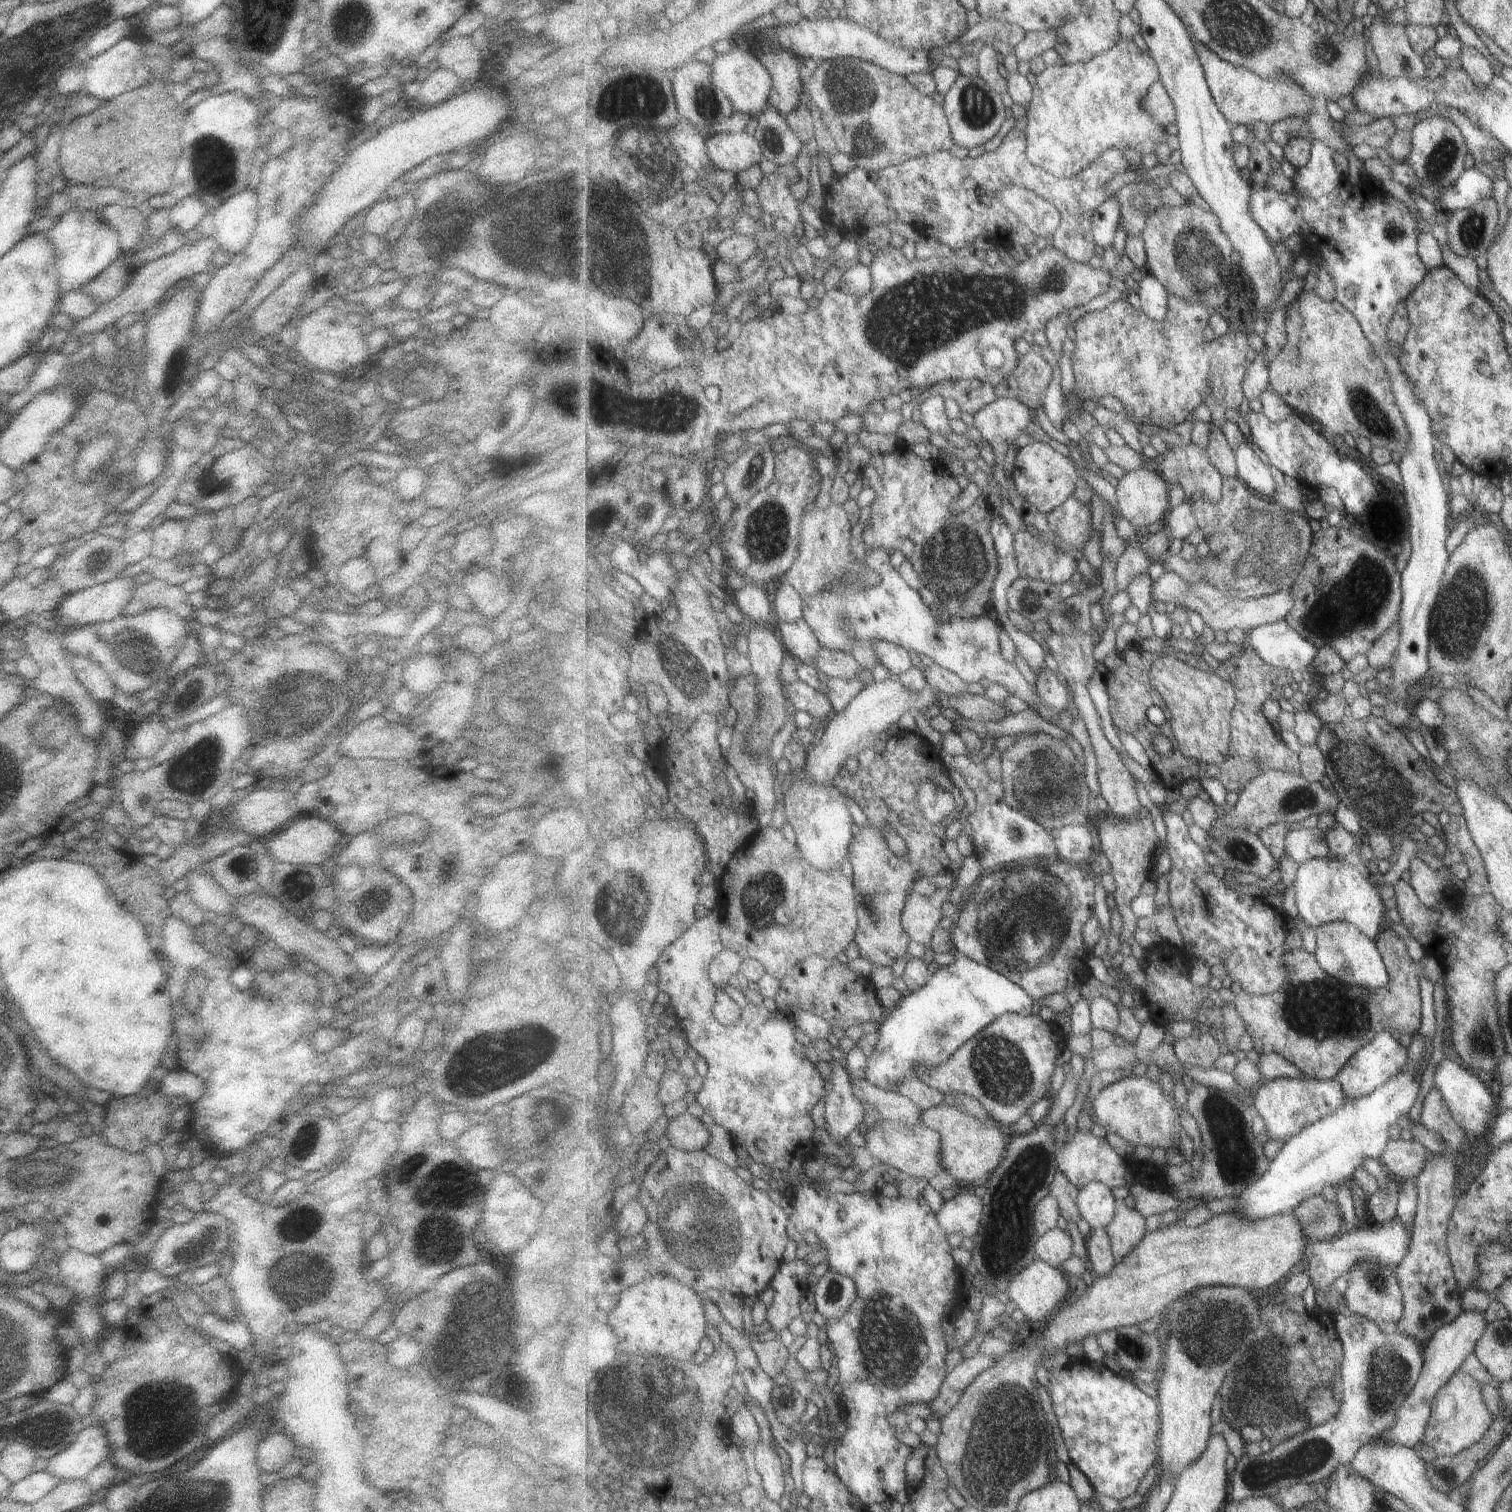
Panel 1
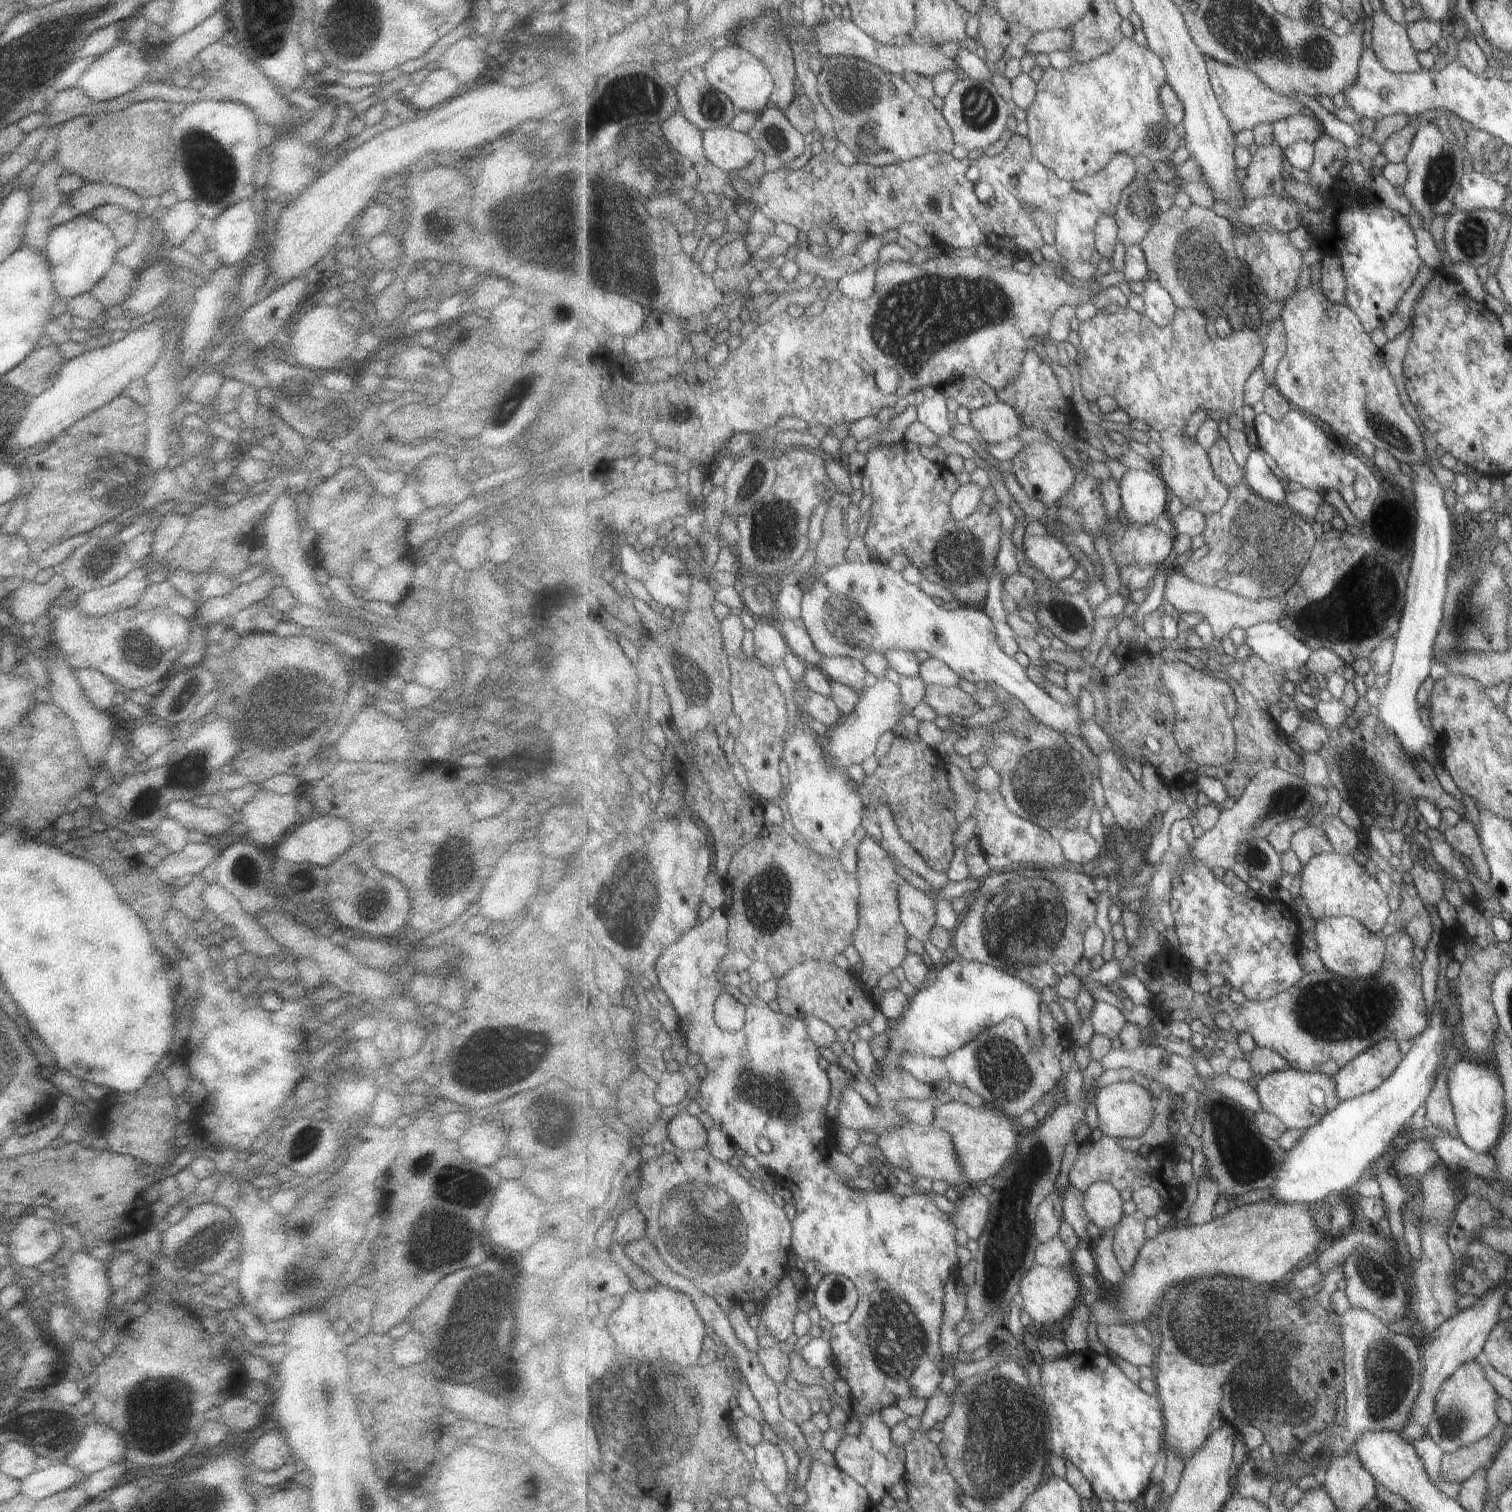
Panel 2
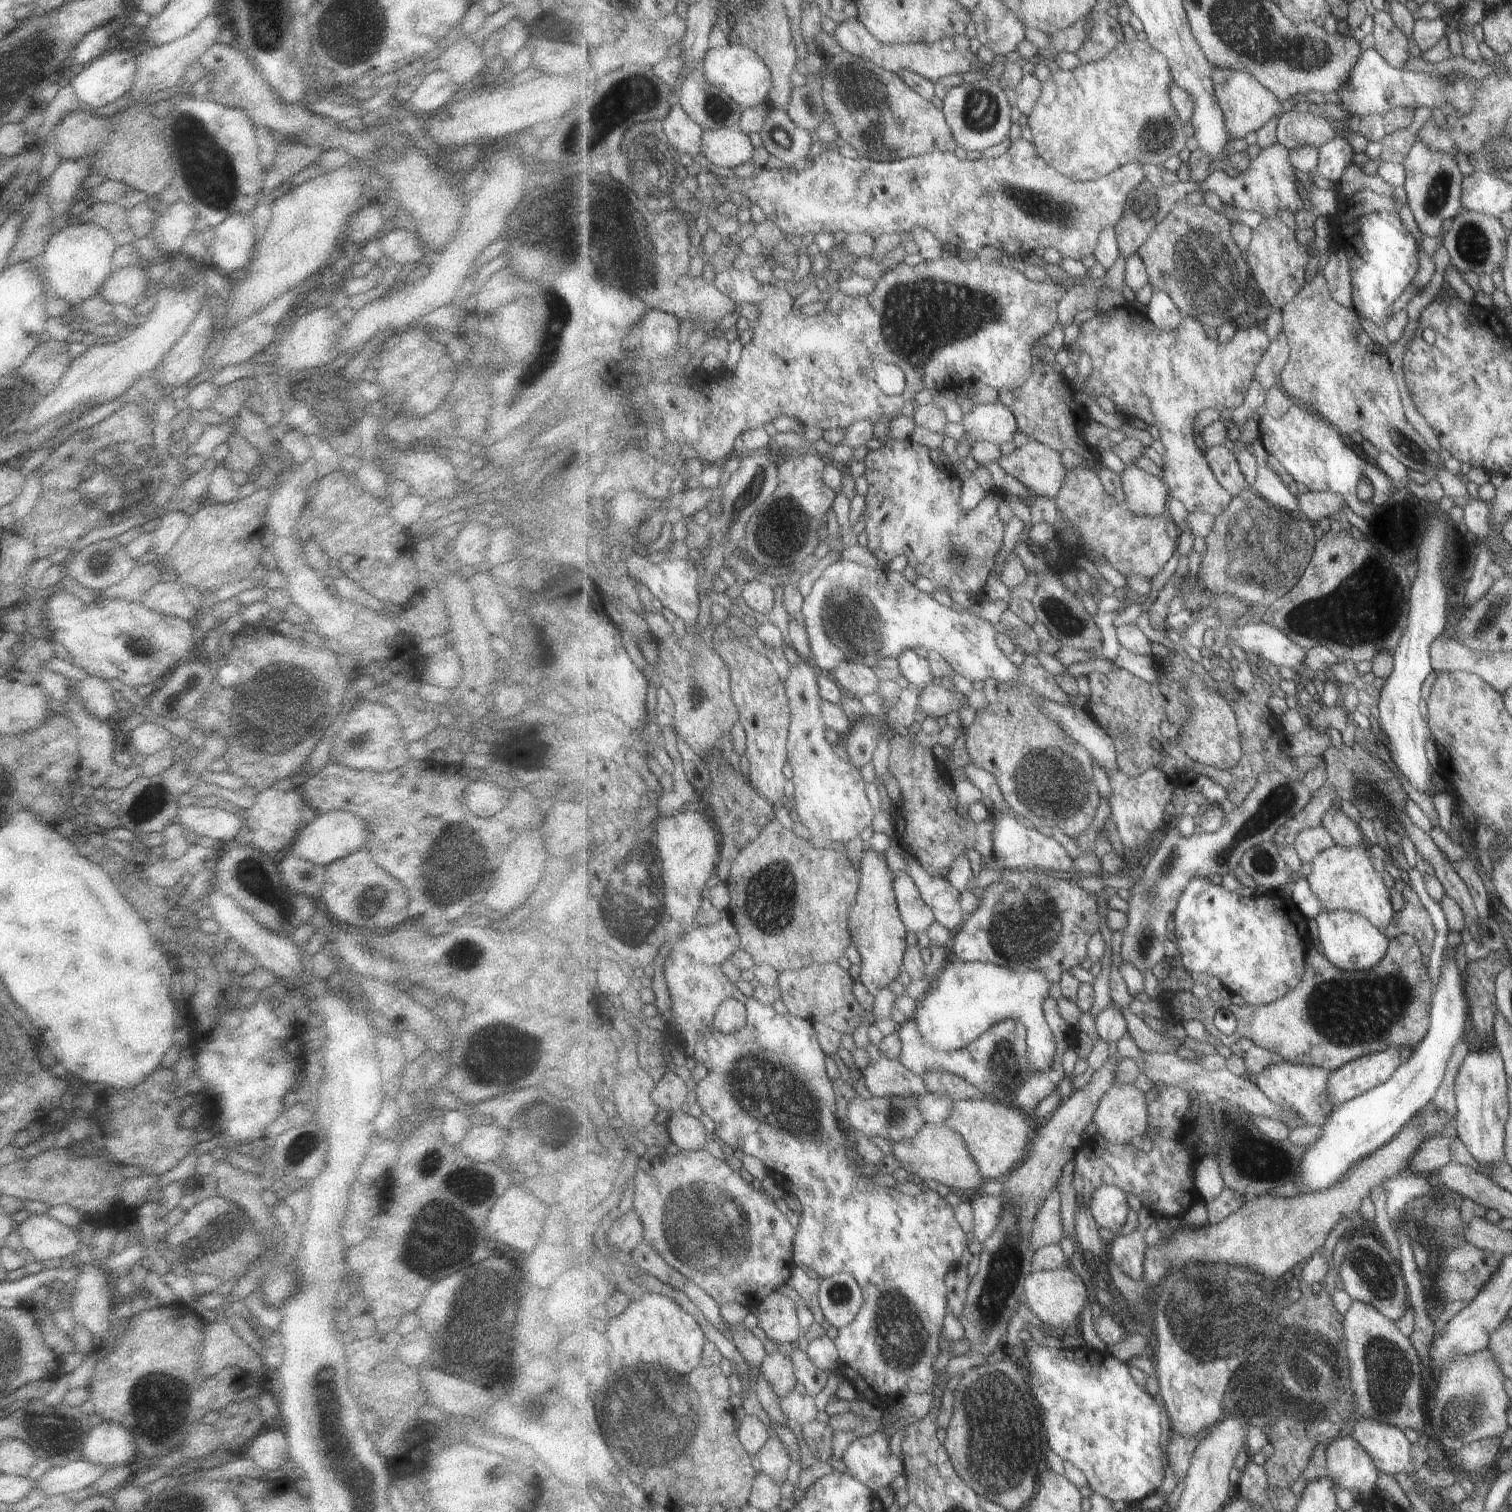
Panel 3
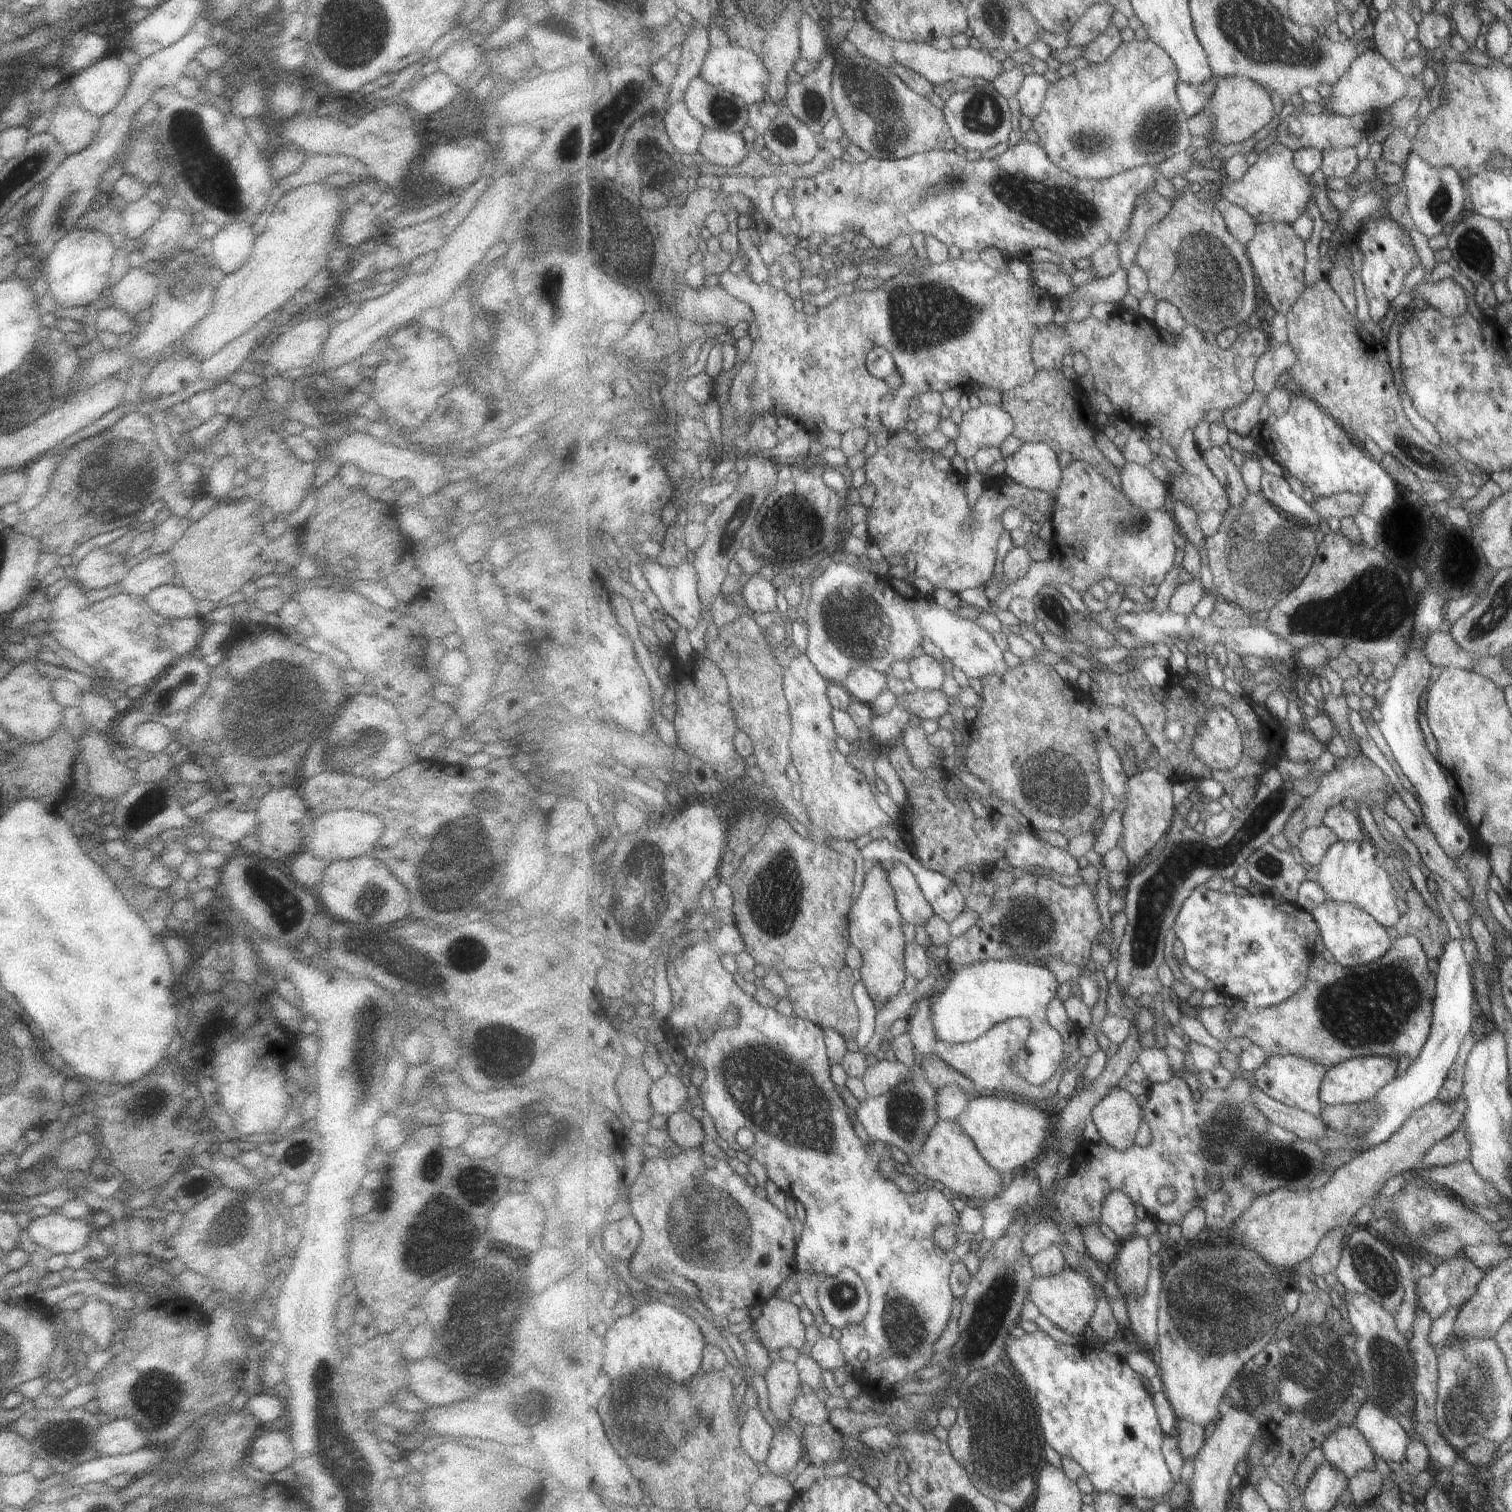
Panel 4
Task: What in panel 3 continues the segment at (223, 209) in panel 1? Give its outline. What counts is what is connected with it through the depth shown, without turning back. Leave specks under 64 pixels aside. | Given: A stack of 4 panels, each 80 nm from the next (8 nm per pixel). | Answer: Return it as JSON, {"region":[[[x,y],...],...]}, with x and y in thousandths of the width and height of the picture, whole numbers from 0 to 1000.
{"region":[[[155,141],[142,149],[138,161],[141,179],[151,183],[162,177],[168,168],[169,157],[167,143]]]}

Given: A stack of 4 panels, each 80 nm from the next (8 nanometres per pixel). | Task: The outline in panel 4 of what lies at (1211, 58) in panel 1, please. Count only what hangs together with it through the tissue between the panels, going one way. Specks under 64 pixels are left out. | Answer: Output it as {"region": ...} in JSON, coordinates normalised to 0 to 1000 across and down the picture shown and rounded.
{"region":[[[814,49],[806,52],[804,62],[794,75],[790,75],[785,79],[785,85],[788,90],[805,93],[806,97],[818,95],[831,89],[834,85],[842,79],[843,76],[842,66],[838,58],[835,58],[834,56],[825,50]]]}

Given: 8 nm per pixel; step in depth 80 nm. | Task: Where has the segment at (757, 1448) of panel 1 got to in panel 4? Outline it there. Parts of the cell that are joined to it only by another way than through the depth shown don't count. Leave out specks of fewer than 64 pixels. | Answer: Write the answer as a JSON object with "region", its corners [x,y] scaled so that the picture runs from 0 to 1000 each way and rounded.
{"region":[[[521,942],[521,946],[514,946],[506,966],[508,974],[519,978],[527,970],[532,959],[532,954],[530,954],[525,944]]]}

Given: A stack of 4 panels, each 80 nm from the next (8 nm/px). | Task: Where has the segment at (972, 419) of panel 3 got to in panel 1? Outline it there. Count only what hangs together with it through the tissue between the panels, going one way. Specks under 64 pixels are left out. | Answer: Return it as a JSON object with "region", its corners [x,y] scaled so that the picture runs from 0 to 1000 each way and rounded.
{"region":[[[659,263],[644,274],[644,281],[656,296],[659,307],[665,304],[670,291],[683,279],[681,270],[668,263]]]}

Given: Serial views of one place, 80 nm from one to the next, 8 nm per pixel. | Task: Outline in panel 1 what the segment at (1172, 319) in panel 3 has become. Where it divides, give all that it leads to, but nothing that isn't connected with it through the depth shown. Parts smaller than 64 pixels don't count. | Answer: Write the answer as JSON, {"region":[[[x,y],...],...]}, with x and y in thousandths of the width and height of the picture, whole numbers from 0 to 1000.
{"region":[[[757,180],[753,187],[753,197],[755,204],[757,208],[765,212],[771,211],[773,206],[774,193],[766,186],[763,181]]]}

